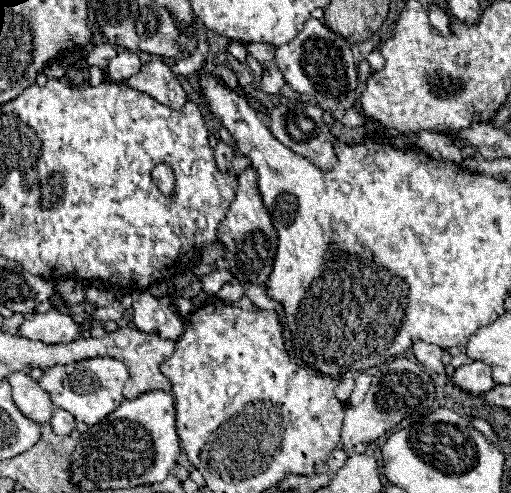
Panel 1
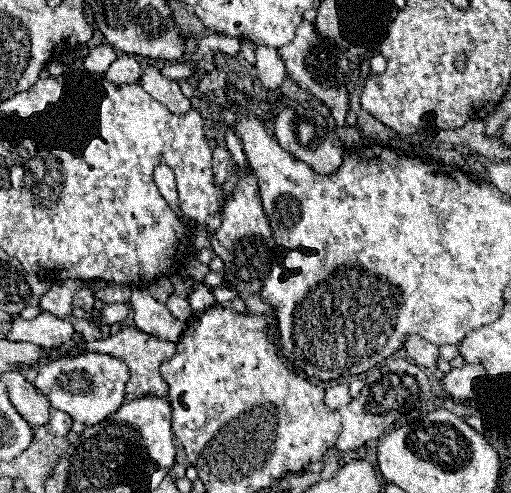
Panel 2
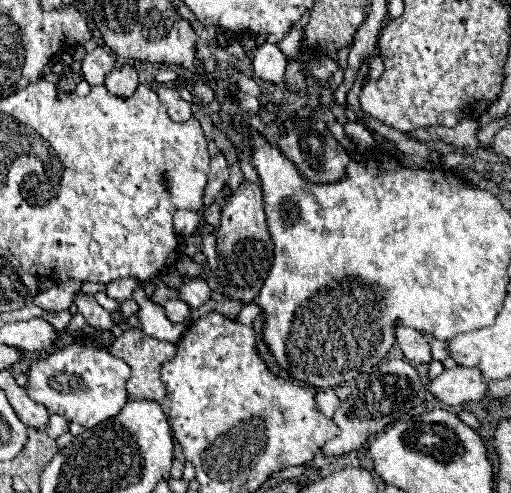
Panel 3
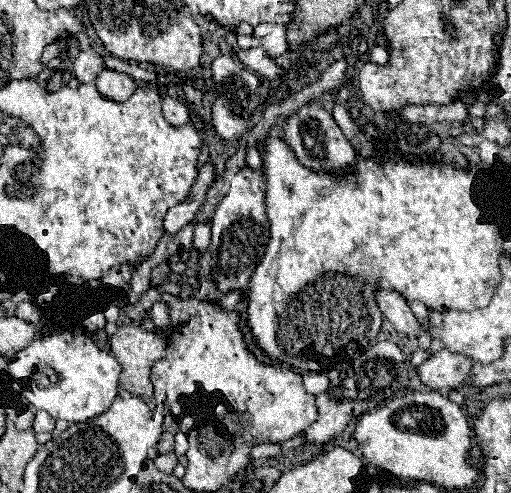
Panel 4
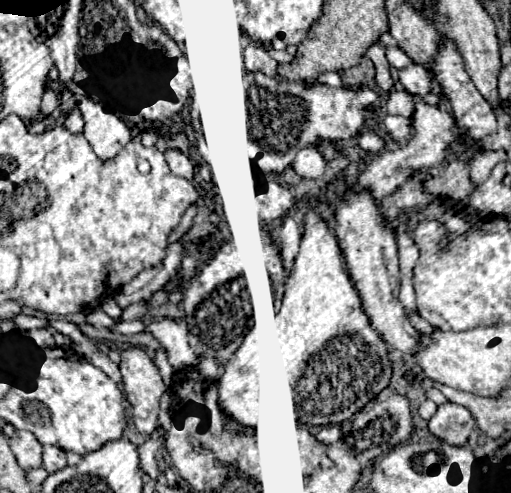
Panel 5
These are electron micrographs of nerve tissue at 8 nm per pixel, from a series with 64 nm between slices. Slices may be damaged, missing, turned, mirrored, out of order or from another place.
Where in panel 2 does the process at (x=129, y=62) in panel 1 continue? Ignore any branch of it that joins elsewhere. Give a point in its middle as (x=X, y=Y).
(x=126, y=71)

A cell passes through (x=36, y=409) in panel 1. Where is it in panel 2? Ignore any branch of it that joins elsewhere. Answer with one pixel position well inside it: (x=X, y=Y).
(x=29, y=402)

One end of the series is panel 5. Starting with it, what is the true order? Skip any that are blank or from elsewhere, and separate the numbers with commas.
5, 4, 3, 2, 1

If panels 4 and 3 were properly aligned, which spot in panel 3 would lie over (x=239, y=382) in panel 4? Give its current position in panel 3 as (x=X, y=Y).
(x=245, y=405)

